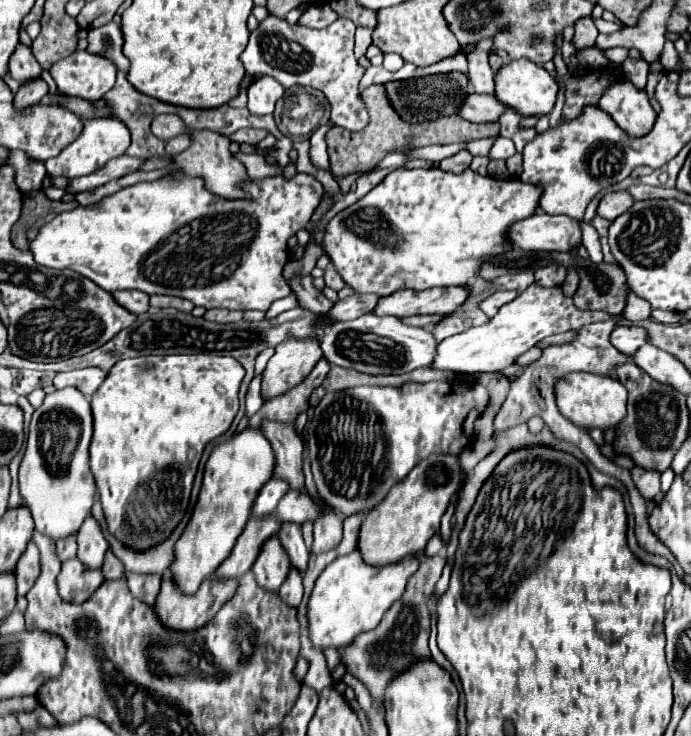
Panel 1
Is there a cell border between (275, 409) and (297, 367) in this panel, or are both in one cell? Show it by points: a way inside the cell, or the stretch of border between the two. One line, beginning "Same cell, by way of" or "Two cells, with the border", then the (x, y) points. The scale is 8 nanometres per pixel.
Two cells, with the border (265, 401), (270, 401), (273, 397), (278, 397), (299, 385), (301, 381), (305, 380), (305, 377), (309, 376), (317, 361), (320, 361), (323, 357)

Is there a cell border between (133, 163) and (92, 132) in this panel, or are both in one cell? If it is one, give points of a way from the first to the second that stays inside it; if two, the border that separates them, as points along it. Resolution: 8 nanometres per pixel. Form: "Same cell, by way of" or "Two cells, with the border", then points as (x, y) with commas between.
Two cells, with the border (69, 179), (94, 173), (110, 160), (115, 159), (115, 157), (126, 154)

